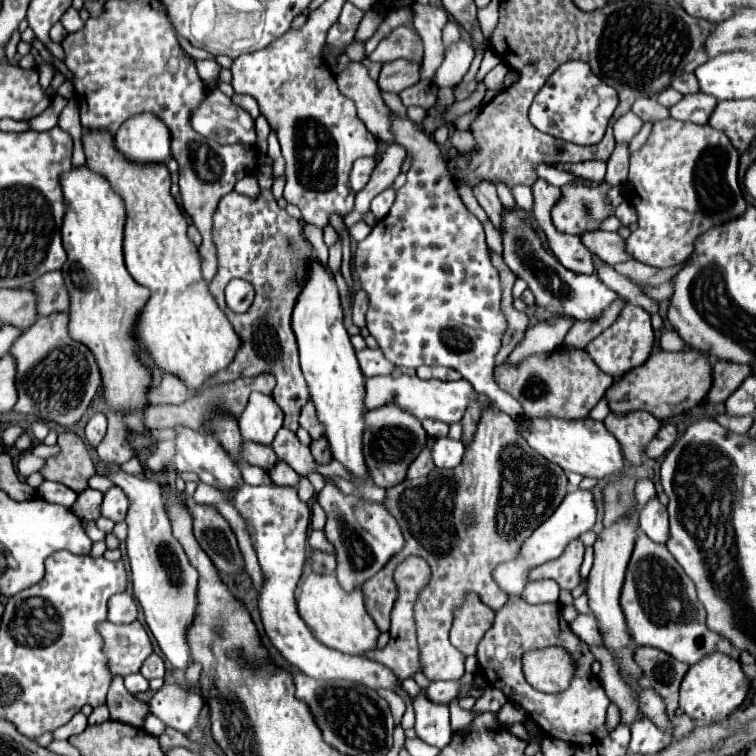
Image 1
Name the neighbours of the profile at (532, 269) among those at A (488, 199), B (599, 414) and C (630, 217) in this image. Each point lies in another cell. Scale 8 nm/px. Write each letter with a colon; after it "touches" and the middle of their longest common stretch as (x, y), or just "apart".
A: touches (503, 222)
B: apart
C: apart

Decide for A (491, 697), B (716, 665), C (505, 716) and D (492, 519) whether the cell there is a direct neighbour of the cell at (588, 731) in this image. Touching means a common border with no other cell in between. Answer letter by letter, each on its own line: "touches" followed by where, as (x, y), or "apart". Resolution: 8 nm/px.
A: touches (499, 689)
B: apart
C: touches (519, 706)
D: touches (504, 605)

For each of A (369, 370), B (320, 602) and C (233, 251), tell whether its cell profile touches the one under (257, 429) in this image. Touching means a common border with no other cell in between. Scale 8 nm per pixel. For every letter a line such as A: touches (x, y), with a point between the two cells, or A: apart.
A: apart
B: apart
C: touches (279, 407)

